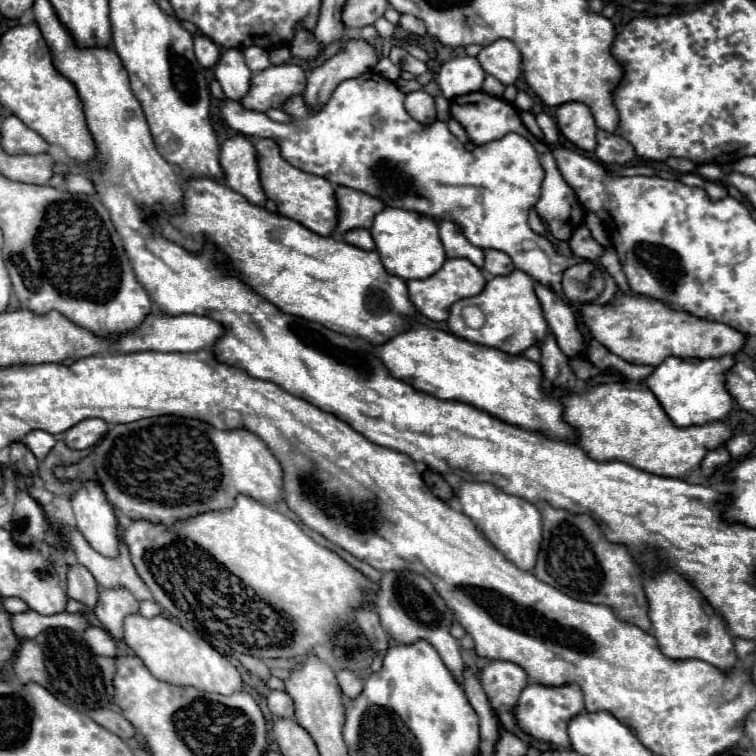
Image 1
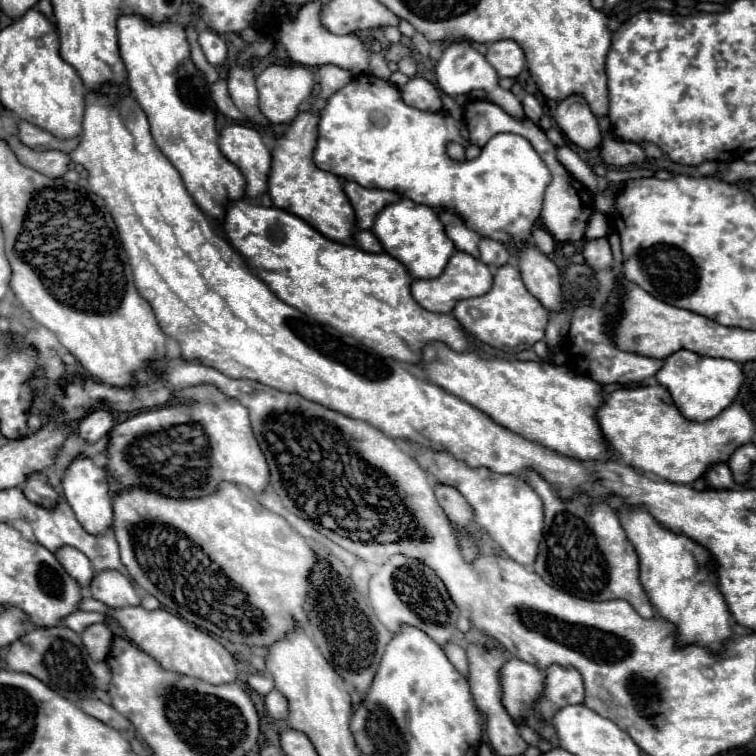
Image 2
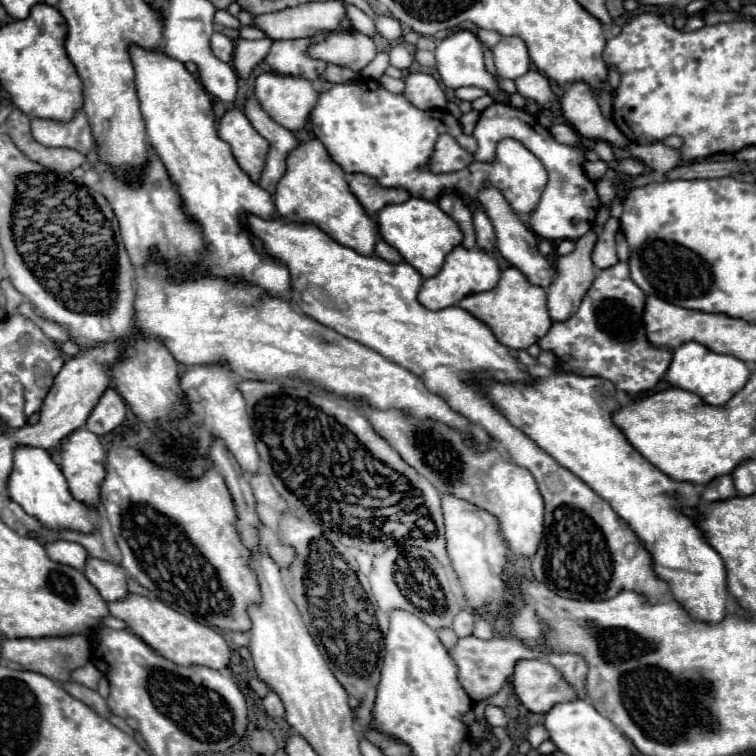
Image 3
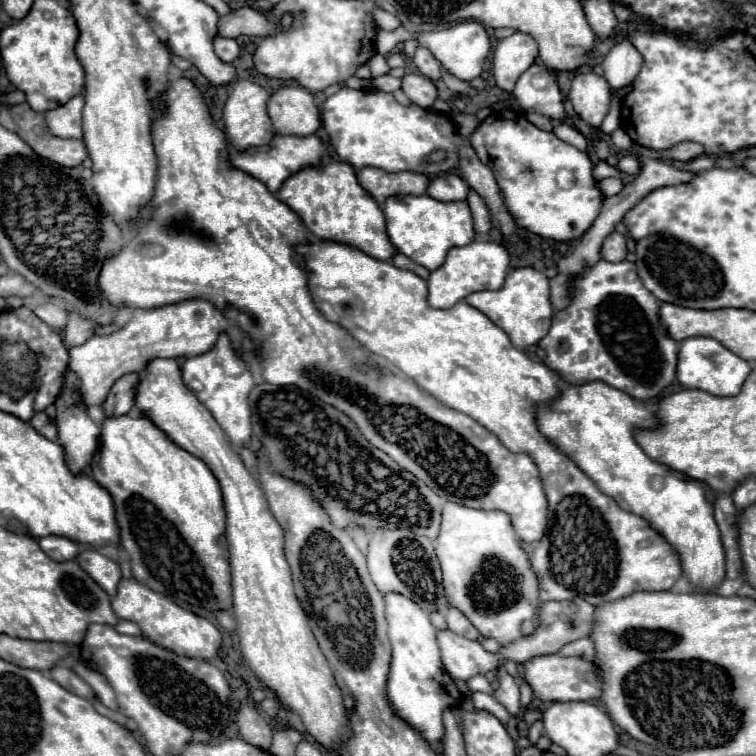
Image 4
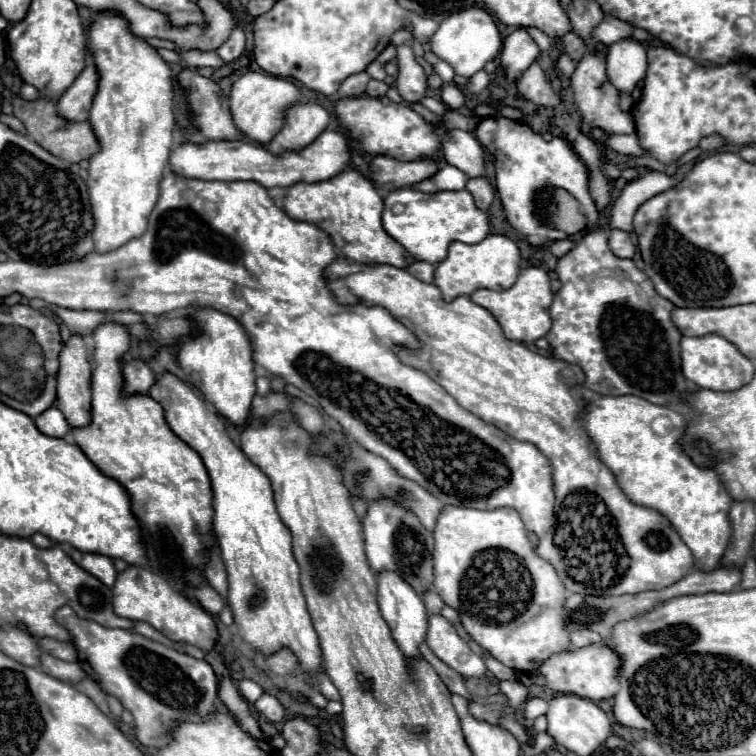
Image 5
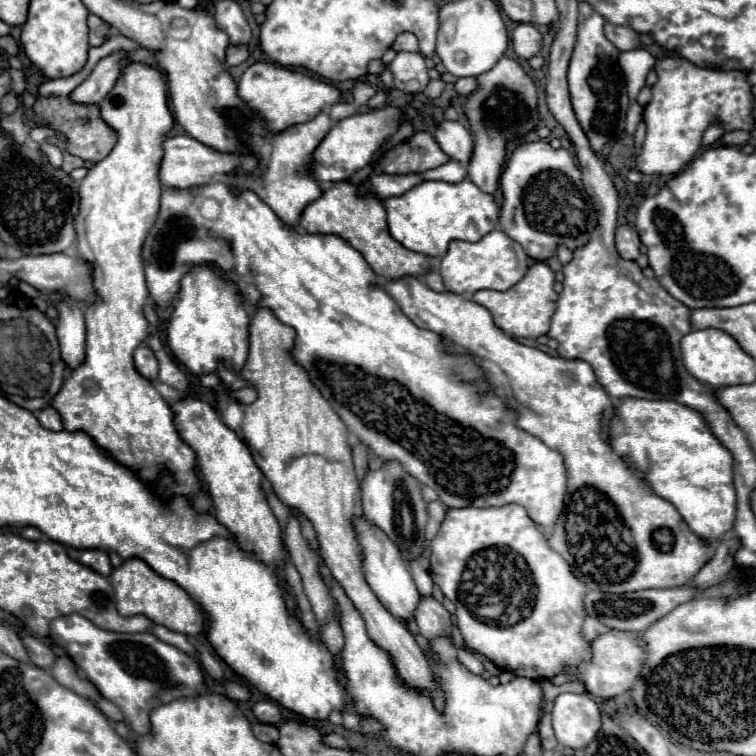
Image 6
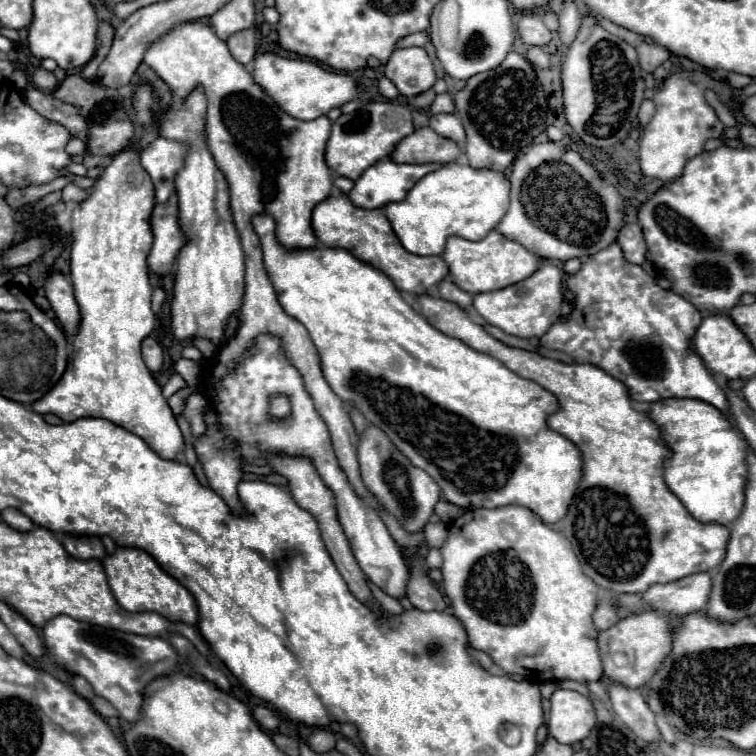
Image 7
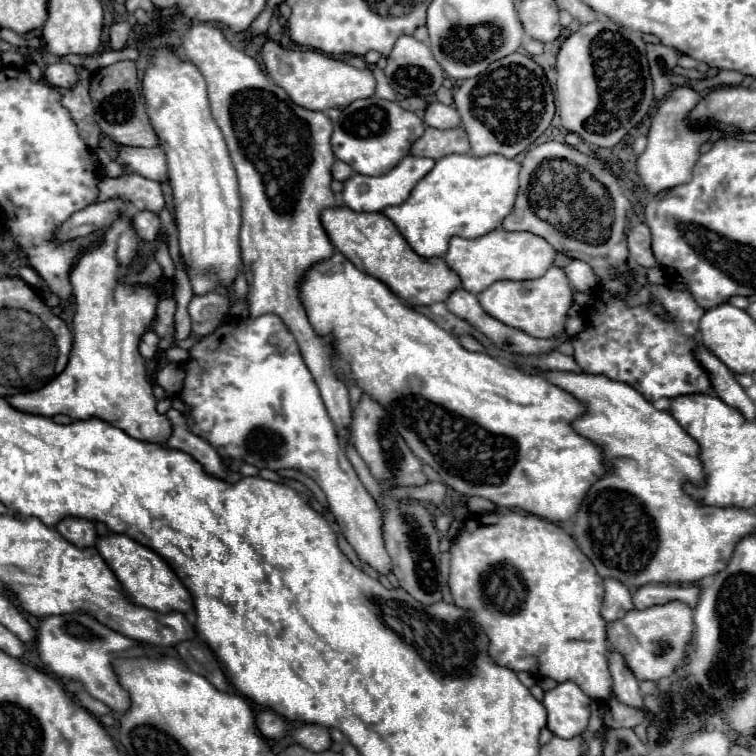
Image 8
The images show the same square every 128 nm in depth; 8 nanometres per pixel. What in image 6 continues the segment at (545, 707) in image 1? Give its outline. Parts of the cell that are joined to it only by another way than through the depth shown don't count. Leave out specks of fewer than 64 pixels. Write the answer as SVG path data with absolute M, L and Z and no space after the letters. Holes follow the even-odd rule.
M588 616L586 620L584 620L584 626L582 626L582 632L584 632L584 636L586 636L586 640L596 640L600 634L604 634L608 630L608 626L604 626L598 618L594 618L594 616Z

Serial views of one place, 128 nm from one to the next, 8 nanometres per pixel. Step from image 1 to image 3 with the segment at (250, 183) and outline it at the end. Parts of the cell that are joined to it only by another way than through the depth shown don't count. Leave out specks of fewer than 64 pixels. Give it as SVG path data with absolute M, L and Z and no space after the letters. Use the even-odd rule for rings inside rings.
M230 108L218 126L218 136L232 146L232 154L242 170L258 182L258 174L266 162L268 140L262 138L250 124L242 108Z

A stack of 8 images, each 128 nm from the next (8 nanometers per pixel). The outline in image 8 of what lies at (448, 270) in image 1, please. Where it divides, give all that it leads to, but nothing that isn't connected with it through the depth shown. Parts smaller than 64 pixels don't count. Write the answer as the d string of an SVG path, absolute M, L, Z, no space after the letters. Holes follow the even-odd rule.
M496 228L480 238L460 238L454 236L450 240L450 248L444 256L446 264L450 266L450 270L454 270L460 280L462 280L462 288L472 292L472 294L480 294L482 290L486 290L490 284L498 282L498 280L532 280L532 278L540 278L552 264L556 258L556 250L552 244L548 244L544 238L532 234L532 232L506 232L504 228Z

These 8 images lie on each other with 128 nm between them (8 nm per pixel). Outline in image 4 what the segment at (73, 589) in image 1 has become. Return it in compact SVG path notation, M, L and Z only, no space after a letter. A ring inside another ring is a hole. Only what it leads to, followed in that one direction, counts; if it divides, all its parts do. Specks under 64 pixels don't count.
M46 536L46 538L40 538L38 544L46 554L50 554L50 558L58 562L74 560L78 556L78 544L62 536Z

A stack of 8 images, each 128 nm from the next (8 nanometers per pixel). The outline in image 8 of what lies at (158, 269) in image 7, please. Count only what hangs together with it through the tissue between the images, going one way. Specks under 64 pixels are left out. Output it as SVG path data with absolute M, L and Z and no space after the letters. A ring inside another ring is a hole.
M132 212L130 222L136 230L136 234L144 240L154 240L158 238L158 230L160 230L160 218L154 212Z

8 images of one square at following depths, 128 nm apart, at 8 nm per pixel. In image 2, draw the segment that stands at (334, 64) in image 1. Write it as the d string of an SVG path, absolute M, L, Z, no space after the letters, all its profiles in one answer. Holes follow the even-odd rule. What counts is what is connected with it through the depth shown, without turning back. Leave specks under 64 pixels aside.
M326 64L318 70L318 80L320 80L320 94L318 94L312 110L298 114L298 118L290 124L286 134L274 142L268 192L270 192L276 208L282 208L290 214L300 216L302 220L306 220L310 226L314 226L326 238L342 242L342 244L356 244L356 240L354 240L354 234L358 230L356 214L354 214L354 208L352 208L348 196L342 190L340 178L330 172L320 170L312 162L312 152L314 152L316 140L318 140L316 112L324 106L324 100L330 94L334 94L336 90L340 90L342 86L346 86L352 80L352 74L350 74L350 70L342 70L338 66Z

